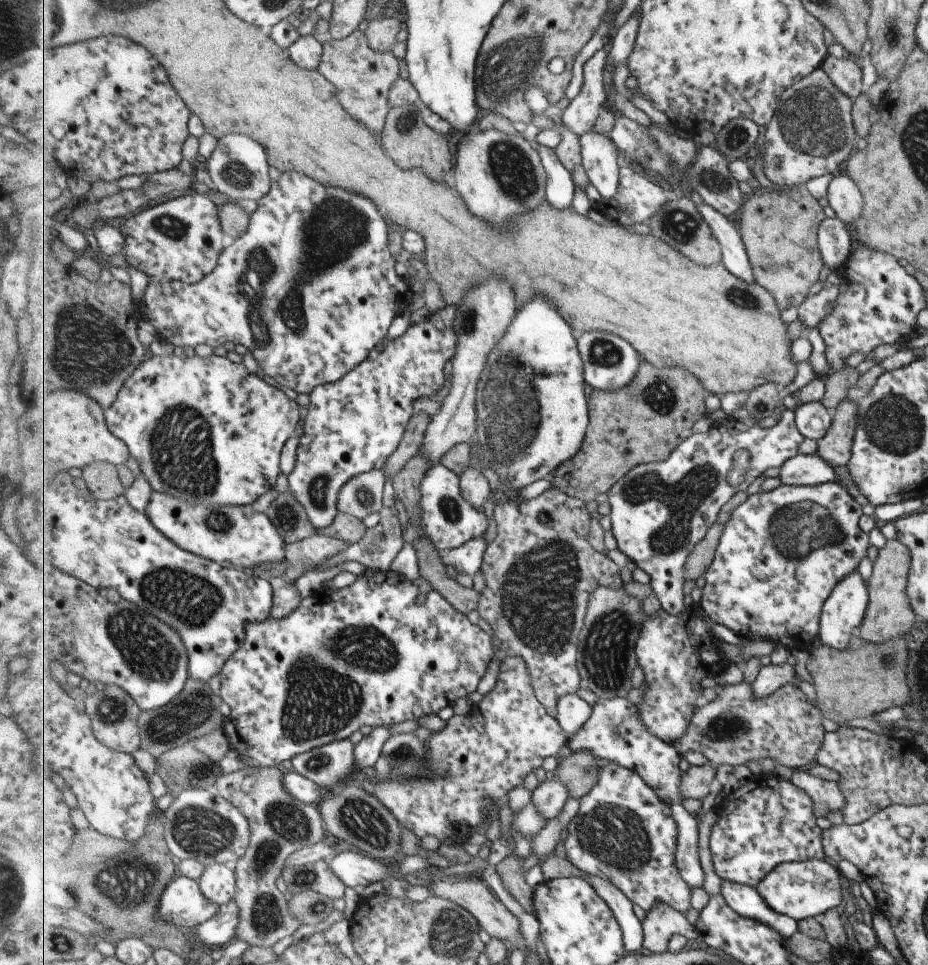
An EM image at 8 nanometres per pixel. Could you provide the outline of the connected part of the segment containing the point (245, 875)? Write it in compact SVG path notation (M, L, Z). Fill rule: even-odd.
M246 767L224 774L216 784L218 794L238 806L251 824L247 854L233 865L237 880L234 902L241 910L241 924L233 940L244 940L250 946L273 946L299 928L300 920L292 915L288 893L277 888L277 878L289 856L325 839L320 807L301 802L287 792L283 784L286 770L285 767Z

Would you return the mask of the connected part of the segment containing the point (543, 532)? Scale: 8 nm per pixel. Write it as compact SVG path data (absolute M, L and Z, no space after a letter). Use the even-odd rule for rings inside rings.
M549 488L536 498L520 501L509 500L494 507L494 520L497 524L497 534L487 548L482 564L486 577L486 587L481 591L479 618L484 619L500 639L501 646L488 666L488 672L481 679L478 692L483 696L496 687L500 680L501 664L507 662L509 656L521 656L529 666L529 674L536 689L537 698L545 708L556 717L558 704L563 696L575 694L583 686L580 675L580 634L584 630L587 604L591 602L592 594L600 586L622 589L624 580L620 567L607 558L606 554L597 552L589 542L591 532L591 516L587 512L584 500L569 496L561 490ZM541 514L549 516L549 522L541 522Z

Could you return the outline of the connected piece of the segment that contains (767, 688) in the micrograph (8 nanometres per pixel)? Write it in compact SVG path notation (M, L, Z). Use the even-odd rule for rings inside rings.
M785 662L781 664L769 664L762 667L757 680L753 683L753 692L757 692L757 698L765 698L771 696L773 692L777 692L782 686L794 684L801 688L805 696L809 696L809 700L815 703L815 690L812 684L799 679L795 676L794 666Z

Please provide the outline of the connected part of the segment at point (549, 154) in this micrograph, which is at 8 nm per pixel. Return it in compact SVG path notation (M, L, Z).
M539 144L541 158L544 160L544 167L548 176L548 187L546 188L546 198L557 210L567 210L573 202L575 196L575 184L571 171L563 166L559 160L556 148L549 148L544 144Z

